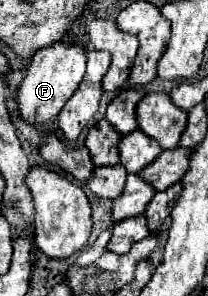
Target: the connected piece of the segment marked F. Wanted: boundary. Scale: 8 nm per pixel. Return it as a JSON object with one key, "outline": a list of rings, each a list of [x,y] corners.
{"outline":[[[56,42],[48,48],[42,48],[34,54],[26,78],[22,80],[18,92],[16,92],[16,104],[20,118],[36,128],[46,128],[60,110],[64,108],[64,102],[72,92],[80,86],[86,72],[86,52],[80,46],[70,46],[66,42]]]}

